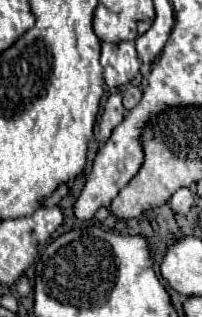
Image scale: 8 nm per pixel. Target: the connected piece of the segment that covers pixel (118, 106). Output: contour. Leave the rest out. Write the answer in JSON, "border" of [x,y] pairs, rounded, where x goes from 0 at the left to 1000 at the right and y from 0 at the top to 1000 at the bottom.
{"border":[[[545,297],[535,315],[525,315],[525,334],[515,334],[515,353],[505,353],[505,372],[495,372],[495,429],[485,429],[485,448],[515,454],[564,397],[584,397],[594,385],[614,379],[614,334],[604,334],[604,303],[594,297]]]}

